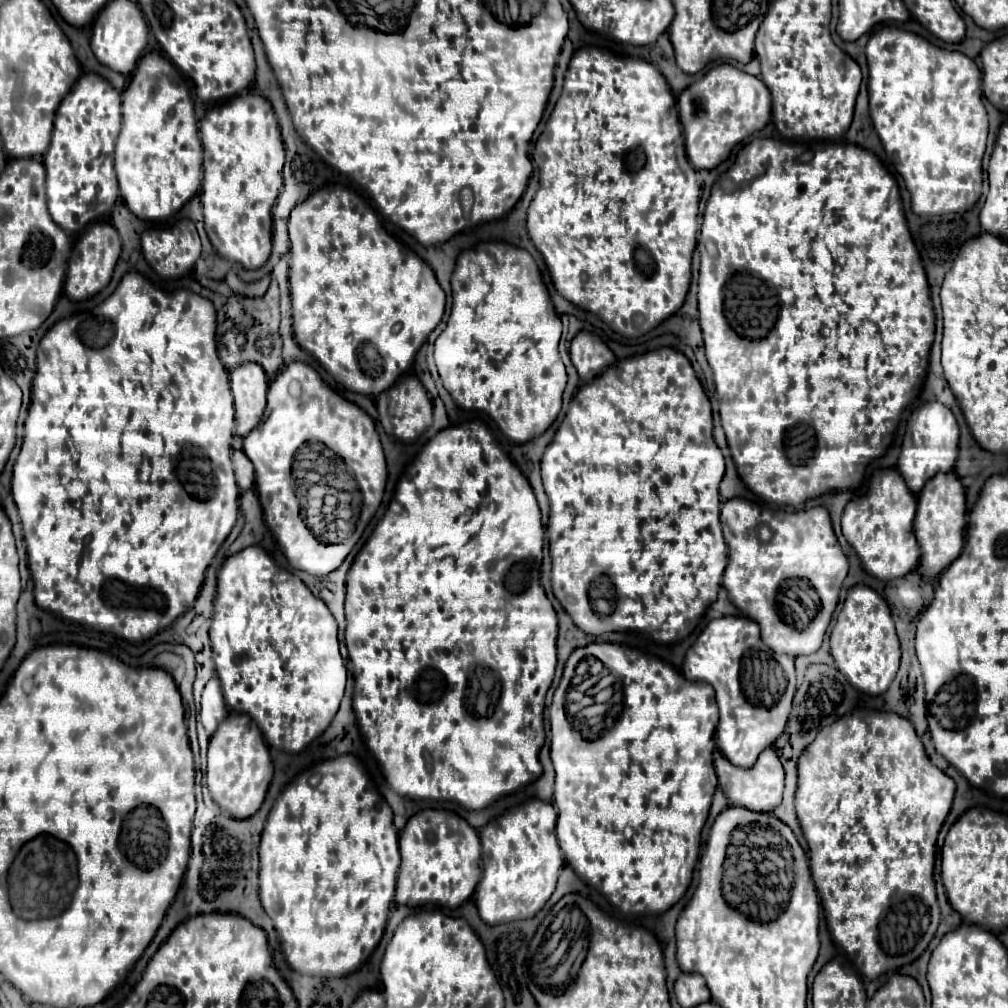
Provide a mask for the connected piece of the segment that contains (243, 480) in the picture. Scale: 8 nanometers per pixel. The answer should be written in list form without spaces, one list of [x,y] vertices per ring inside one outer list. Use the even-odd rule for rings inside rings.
[[[242,450],[232,452],[232,462],[234,462],[234,474],[236,474],[236,484],[240,490],[250,490],[254,486],[254,466],[248,460],[248,456]]]

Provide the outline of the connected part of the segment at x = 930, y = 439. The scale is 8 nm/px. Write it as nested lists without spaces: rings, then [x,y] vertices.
[[[926,402],[918,410],[914,410],[904,434],[902,452],[896,466],[896,470],[900,472],[900,476],[904,478],[912,494],[918,494],[924,488],[924,484],[940,470],[948,472],[954,468],[954,462],[958,458],[958,436],[960,432],[958,432],[956,418],[944,404]]]

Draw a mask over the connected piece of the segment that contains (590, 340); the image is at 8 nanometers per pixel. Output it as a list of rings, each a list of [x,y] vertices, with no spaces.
[[[590,332],[576,334],[570,344],[570,358],[574,368],[578,370],[578,376],[584,382],[590,382],[592,378],[596,378],[596,374],[602,374],[608,366],[616,362],[612,350]]]

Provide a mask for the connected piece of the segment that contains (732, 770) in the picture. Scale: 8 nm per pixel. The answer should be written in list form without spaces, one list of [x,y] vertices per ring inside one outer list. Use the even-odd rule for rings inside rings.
[[[766,748],[758,756],[758,762],[752,768],[738,768],[738,766],[730,764],[722,754],[716,754],[714,768],[716,768],[716,776],[718,776],[718,786],[724,792],[724,796],[730,800],[732,806],[744,806],[752,812],[772,812],[782,802],[784,768],[782,768],[774,748]]]

